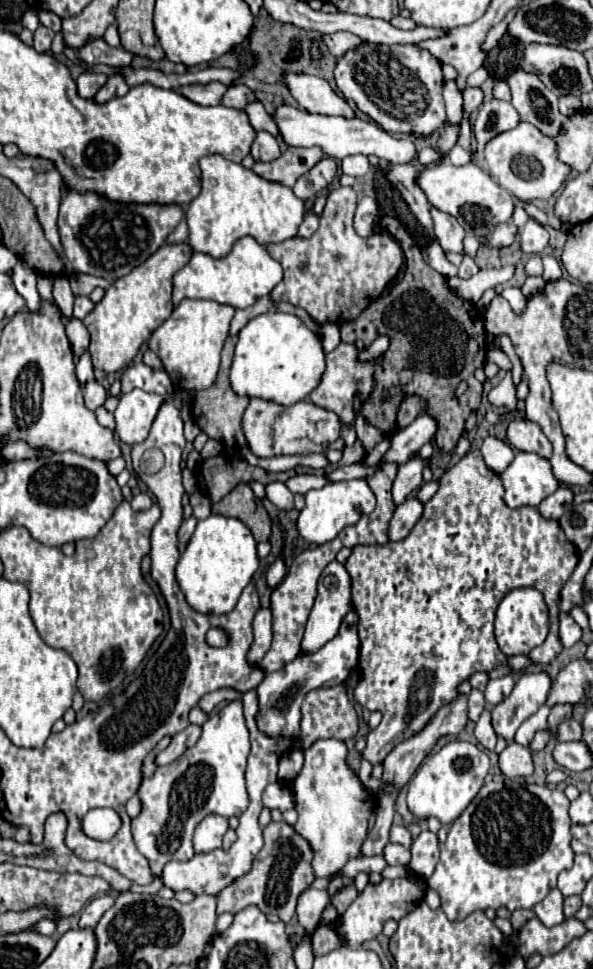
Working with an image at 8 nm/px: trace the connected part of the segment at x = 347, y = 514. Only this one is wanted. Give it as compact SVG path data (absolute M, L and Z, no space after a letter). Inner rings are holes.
M352 479L352 481L338 481L338 483L328 483L322 489L308 491L306 493L306 505L300 511L297 519L298 533L308 541L308 543L328 543L332 541L344 527L356 525L362 515L372 513L376 507L376 497L370 491L368 483L364 479Z

